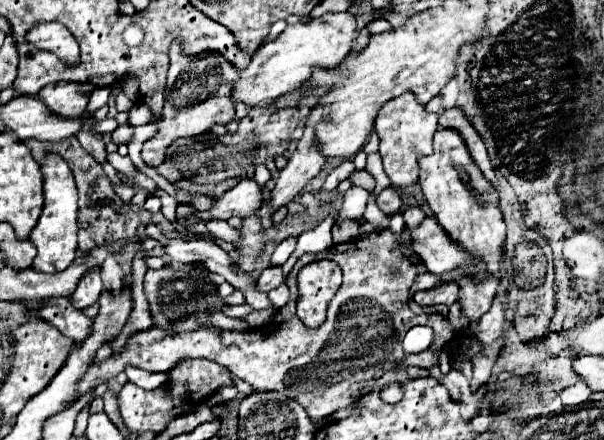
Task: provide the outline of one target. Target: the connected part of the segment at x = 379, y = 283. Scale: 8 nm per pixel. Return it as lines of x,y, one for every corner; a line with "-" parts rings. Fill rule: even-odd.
412,206
404,210
406,228
402,234
394,234
388,228
374,230
368,236
330,246
324,252
302,254
286,278
286,284
290,288
288,304
276,310
274,318
260,328
252,328
246,332
192,330
172,336
164,334
160,328
136,332
126,342
120,354
110,356
100,366
92,364
88,368
86,376
80,380
78,396
82,396
92,386
98,386
100,382
108,382
128,364
148,372
166,372
184,358
206,358
226,366
228,370
232,370
234,376
246,380
256,390
274,390
282,392
286,398
296,398
296,402
304,406
312,422
316,422
320,418
332,416
324,414
332,410
332,402
322,404
322,398
336,398
336,410
340,410
368,394
374,386
374,380
378,380
388,370
406,366
430,369
438,365
442,350
446,350
453,362
457,358
458,350
461,350
457,335
453,331
454,336
434,336
432,347
435,351
428,348
420,353
406,354
402,350
402,338
406,330
416,324
428,324
428,314
414,314
406,300
406,294
414,284
422,264
410,262
402,252
402,246
412,248
410,232
420,226
424,218
424,210
-
318,258
334,260
344,272
344,282
340,292
332,298
328,306
326,322
320,328
312,330
306,328
296,316
297,276
308,262
-
306,370
318,370
318,382
308,382
312,380
312,376
-
348,394
352,394
352,402
348,402

